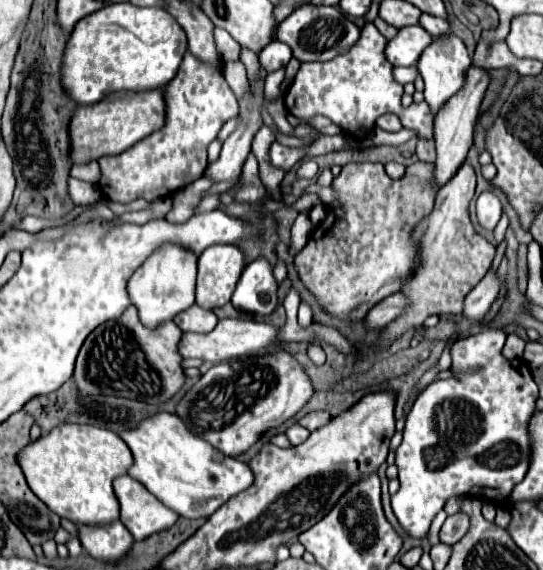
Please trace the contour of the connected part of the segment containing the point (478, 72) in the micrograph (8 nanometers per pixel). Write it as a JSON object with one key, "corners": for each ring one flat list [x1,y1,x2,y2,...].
{"corners":[[471,67,465,77,465,87,435,117,435,145,437,145,437,159,435,159,435,171,433,171,433,187,441,189,461,167,461,161,465,161,469,147,473,145,473,127,479,113,479,103,485,95,485,89,489,85,489,73,477,67]]}

